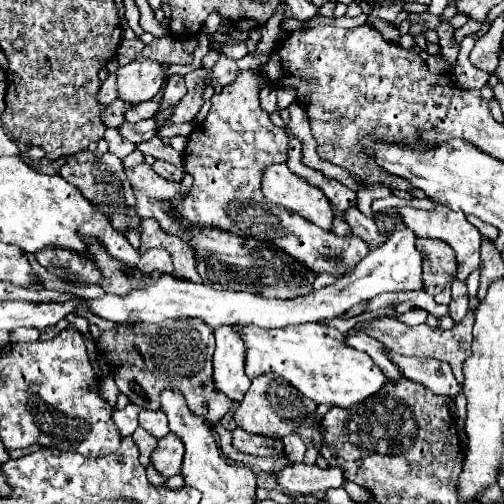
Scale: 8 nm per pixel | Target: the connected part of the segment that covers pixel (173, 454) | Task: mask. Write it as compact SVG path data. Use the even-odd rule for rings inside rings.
M170 432L158 442L158 448L152 452L152 464L164 478L170 478L180 472L182 454L184 454L182 440Z

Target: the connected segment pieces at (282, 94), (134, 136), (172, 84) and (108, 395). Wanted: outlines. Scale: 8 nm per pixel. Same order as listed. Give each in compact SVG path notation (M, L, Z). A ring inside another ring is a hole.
M280 88L278 90L278 106L288 108L296 100L296 90L294 88Z
M148 120L148 122L138 122L138 124L128 124L128 122L122 122L118 126L118 132L124 140L128 142L134 142L134 144L140 144L144 140L150 140L154 134L156 134L156 124L154 120Z
M174 74L166 78L166 96L162 98L162 108L164 106L176 106L180 102L180 98L186 92L186 84L184 84L184 76Z
M108 374L108 376L100 382L100 392L102 392L104 400L106 400L110 406L116 404L116 398L118 398L120 390L116 388L116 384L114 384L114 376L112 376L112 374Z

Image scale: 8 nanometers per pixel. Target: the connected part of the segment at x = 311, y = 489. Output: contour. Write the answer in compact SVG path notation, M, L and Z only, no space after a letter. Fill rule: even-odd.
M294 464L286 466L284 470L278 472L276 482L280 488L288 494L316 494L316 492L326 492L330 488L344 488L346 484L346 474L342 466L328 466L328 468L318 468L306 466L306 464Z

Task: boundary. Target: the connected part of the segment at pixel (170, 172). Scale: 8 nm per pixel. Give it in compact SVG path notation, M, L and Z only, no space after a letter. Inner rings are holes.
M156 160L152 168L154 168L154 172L156 172L156 174L160 174L162 178L172 180L172 182L180 182L180 180L184 178L184 172L182 172L180 168L176 168L174 164L164 162L164 160Z

